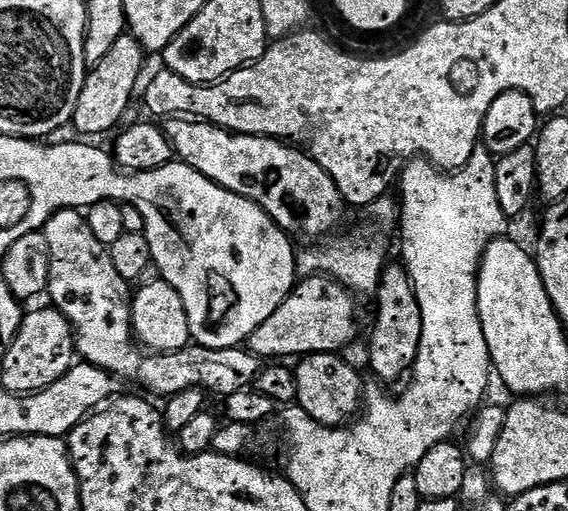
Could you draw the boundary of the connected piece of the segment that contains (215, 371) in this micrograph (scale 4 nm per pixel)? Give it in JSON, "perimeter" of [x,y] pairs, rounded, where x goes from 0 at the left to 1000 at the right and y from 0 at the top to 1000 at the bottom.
{"perimeter":[[[104,409],[76,444],[76,460],[85,477],[85,564],[83,579],[92,579],[90,595],[127,634],[130,683],[153,712],[185,722],[206,742],[220,748],[241,746],[254,761],[276,769],[282,781],[313,773],[313,765],[357,761],[361,771],[382,769],[387,781],[412,773],[412,765],[445,759],[451,736],[461,720],[460,701],[449,699],[435,679],[379,683],[333,671],[327,681],[305,691],[261,687],[252,691],[232,648],[232,581],[229,552],[208,538],[201,524],[192,481],[173,476],[155,442],[153,423],[139,409]]]}

